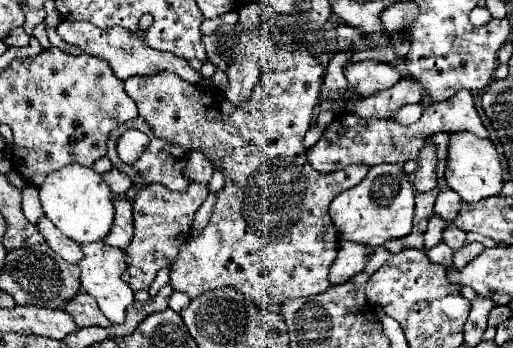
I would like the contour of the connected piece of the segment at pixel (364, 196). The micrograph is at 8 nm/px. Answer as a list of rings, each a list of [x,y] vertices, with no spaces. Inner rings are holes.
[[[390,163],[376,165],[360,185],[340,193],[340,197],[332,201],[330,219],[340,239],[378,247],[384,245],[384,241],[388,239],[400,239],[410,233],[414,219],[414,195],[416,191],[402,167]]]

